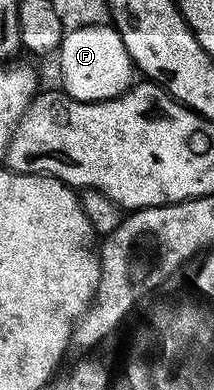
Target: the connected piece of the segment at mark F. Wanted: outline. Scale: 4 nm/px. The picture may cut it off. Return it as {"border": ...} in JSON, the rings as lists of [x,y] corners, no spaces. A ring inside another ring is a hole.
{"border":[[[114,26],[73,28],[59,43],[59,79],[62,90],[78,103],[101,102],[117,98],[133,83],[133,64]]]}

